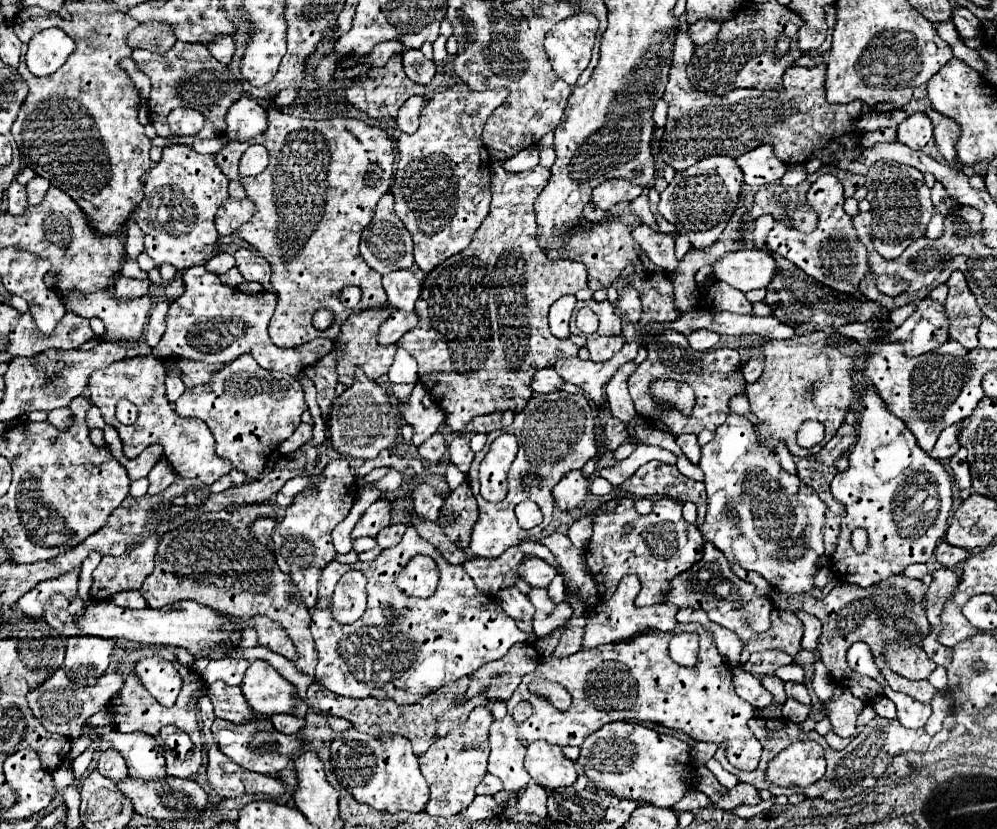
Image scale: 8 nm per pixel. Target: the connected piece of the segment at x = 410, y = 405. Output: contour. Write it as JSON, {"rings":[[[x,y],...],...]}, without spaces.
{"rings":[[[421,382],[415,384],[409,400],[405,404],[399,404],[399,412],[405,418],[407,424],[411,424],[415,428],[415,436],[413,436],[413,444],[419,448],[429,436],[433,436],[439,428],[439,424],[445,420],[445,412],[439,406],[433,408],[425,408],[421,404],[423,396],[425,396],[425,386]]]}

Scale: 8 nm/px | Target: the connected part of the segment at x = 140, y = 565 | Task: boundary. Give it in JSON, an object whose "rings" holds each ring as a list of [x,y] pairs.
{"rings":[[[153,534],[125,550],[120,556],[104,556],[99,566],[93,572],[93,586],[91,586],[91,598],[93,600],[109,600],[111,594],[121,590],[139,590],[143,580],[149,576],[149,572],[155,568],[155,554],[157,544],[161,540],[161,534]]]}

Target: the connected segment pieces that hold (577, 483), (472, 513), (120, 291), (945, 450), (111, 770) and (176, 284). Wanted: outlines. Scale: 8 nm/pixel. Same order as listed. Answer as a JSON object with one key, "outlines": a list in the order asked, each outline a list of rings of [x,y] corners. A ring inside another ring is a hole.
{"outlines":[[[[575,470],[575,472],[565,474],[565,478],[561,478],[553,486],[555,504],[563,512],[571,512],[573,508],[577,508],[585,500],[587,492],[589,492],[589,480],[583,478],[581,470]]],[[[461,484],[459,488],[451,490],[451,494],[445,498],[437,522],[457,548],[467,550],[471,540],[471,530],[477,518],[479,518],[479,508],[475,496],[467,484]]],[[[119,276],[117,282],[115,282],[117,302],[127,302],[127,300],[133,300],[133,298],[141,298],[141,296],[147,294],[149,286],[151,286],[151,282],[139,282],[135,278]]],[[[961,422],[945,428],[941,434],[939,434],[939,440],[937,440],[937,446],[933,448],[933,454],[929,454],[931,458],[937,458],[937,460],[943,460],[943,458],[951,458],[961,446],[959,446],[959,430],[963,428]]],[[[109,748],[101,754],[101,758],[97,762],[97,770],[99,770],[99,774],[103,774],[103,776],[115,780],[115,782],[127,778],[125,758],[115,748]]],[[[177,276],[177,278],[165,288],[165,298],[167,298],[169,302],[173,302],[173,300],[177,300],[181,294],[183,294],[183,280],[181,280],[181,276]]]]}

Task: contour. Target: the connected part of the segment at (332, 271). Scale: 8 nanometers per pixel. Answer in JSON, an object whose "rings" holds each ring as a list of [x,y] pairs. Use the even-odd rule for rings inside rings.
{"rings":[[[275,107],[267,108],[269,130],[261,138],[253,138],[253,144],[263,144],[269,150],[269,166],[257,176],[239,174],[239,158],[249,147],[249,142],[227,142],[217,152],[217,164],[229,180],[245,184],[247,198],[255,202],[255,216],[237,230],[237,234],[253,244],[261,256],[271,264],[271,284],[277,294],[277,310],[269,324],[271,336],[295,338],[295,340],[273,340],[277,346],[299,346],[307,336],[315,336],[311,324],[313,314],[319,308],[333,312],[333,324],[327,328],[325,338],[333,340],[339,334],[343,320],[353,312],[339,302],[339,292],[343,286],[359,286],[363,298],[359,308],[385,308],[387,298],[381,286],[381,274],[375,272],[359,254],[359,240],[365,226],[373,220],[375,206],[383,194],[389,192],[393,182],[393,162],[395,162],[395,140],[381,126],[371,126],[357,118],[327,118],[327,120],[305,120],[291,114],[279,112]]]}

